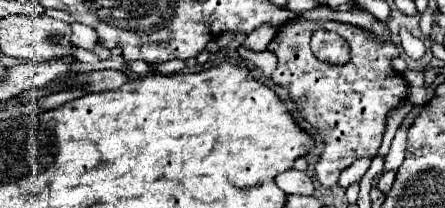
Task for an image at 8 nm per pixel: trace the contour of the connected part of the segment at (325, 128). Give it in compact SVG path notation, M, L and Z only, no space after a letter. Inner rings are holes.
M296 19L278 29L268 51L278 57L278 67L272 73L272 79L288 89L302 117L310 121L326 143L324 153L314 165L314 179L322 187L332 189L348 165L360 157L374 157L378 153L386 129L386 115L406 97L408 83L390 65L390 61L398 57L398 47L392 43L380 43L374 35L350 23L314 23L308 19ZM316 29L328 29L342 35L352 49L350 63L336 67L316 59L310 49L310 37Z

